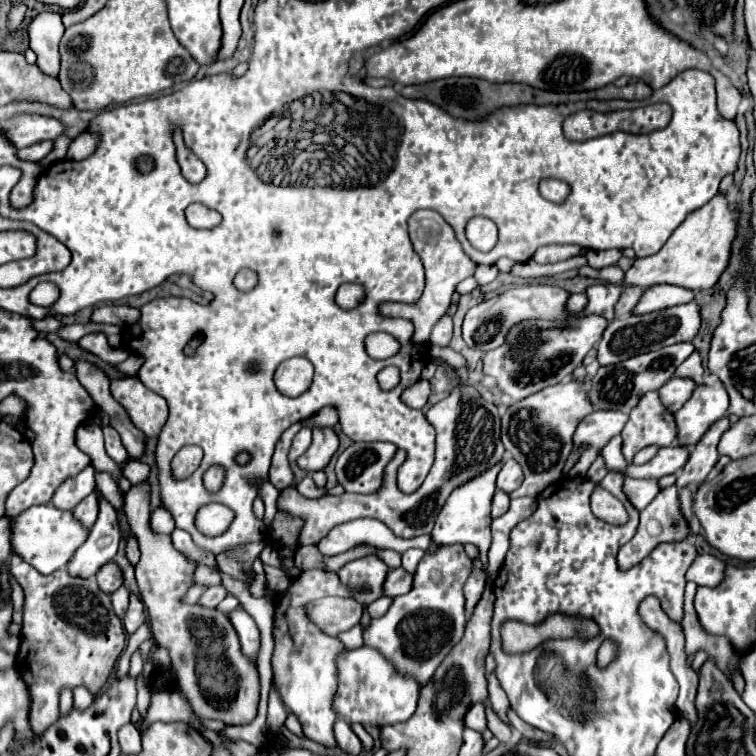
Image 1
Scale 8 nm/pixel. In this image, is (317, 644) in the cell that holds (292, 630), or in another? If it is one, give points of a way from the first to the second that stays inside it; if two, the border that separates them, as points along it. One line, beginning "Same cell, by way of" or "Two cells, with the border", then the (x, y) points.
Same cell, by way of (305, 634)

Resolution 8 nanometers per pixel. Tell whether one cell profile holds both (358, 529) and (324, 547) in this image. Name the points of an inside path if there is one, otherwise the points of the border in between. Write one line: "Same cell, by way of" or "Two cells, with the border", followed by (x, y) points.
Same cell, by way of (342, 544)

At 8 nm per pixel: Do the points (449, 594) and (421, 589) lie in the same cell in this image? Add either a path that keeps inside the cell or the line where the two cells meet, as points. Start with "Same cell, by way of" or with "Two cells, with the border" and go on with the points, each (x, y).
Same cell, by way of (446, 604)

